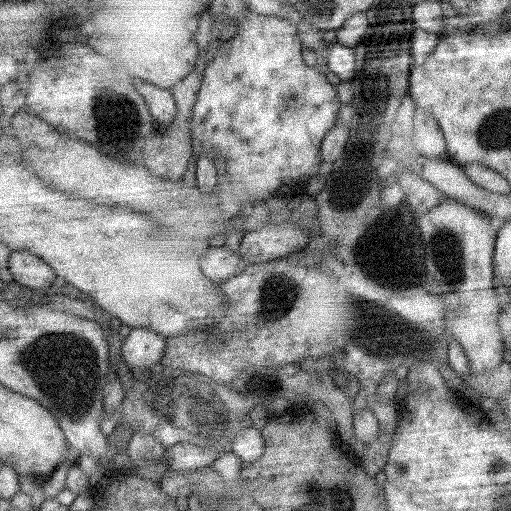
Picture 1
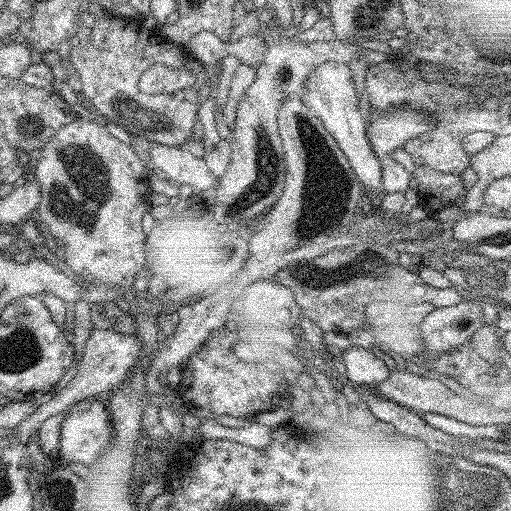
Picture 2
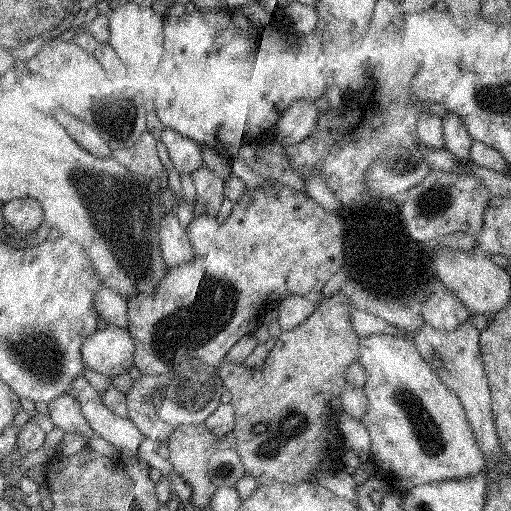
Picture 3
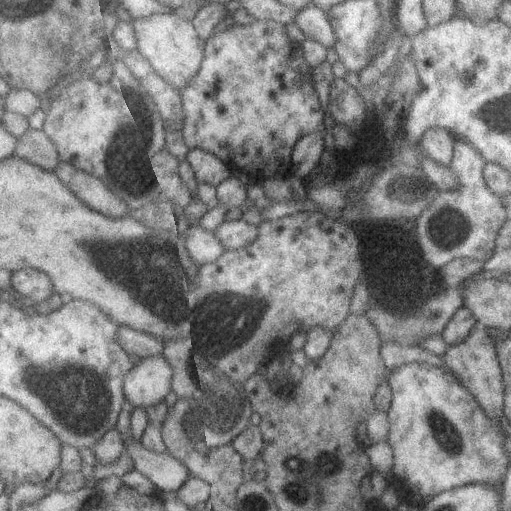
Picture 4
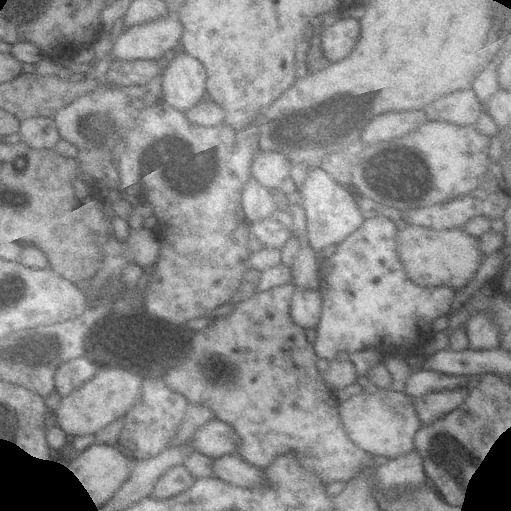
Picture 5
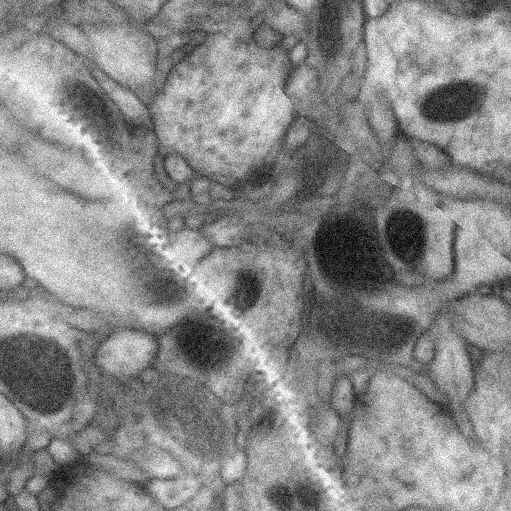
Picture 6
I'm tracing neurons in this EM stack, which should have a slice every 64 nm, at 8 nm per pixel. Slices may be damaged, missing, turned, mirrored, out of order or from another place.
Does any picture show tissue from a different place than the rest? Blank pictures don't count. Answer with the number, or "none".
2

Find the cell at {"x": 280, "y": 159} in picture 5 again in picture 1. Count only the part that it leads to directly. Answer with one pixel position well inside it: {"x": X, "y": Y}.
{"x": 221, "y": 265}

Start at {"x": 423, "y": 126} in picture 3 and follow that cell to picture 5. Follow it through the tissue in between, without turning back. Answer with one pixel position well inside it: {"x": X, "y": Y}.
{"x": 215, "y": 440}

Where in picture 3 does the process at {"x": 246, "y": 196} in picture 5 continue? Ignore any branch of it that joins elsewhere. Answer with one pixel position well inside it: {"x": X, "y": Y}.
{"x": 204, "y": 236}

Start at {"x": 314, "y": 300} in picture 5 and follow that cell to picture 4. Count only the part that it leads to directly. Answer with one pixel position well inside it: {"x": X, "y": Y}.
{"x": 306, "y": 156}

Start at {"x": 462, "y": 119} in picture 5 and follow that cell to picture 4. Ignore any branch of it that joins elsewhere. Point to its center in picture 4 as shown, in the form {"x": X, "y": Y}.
{"x": 35, "y": 145}

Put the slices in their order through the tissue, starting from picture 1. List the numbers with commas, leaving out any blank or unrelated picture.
1, 6, 4, 3, 5

